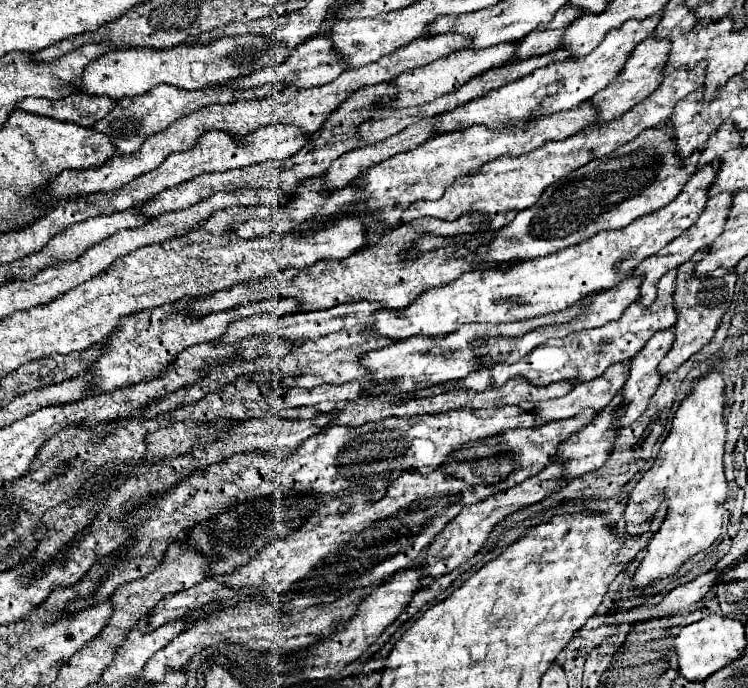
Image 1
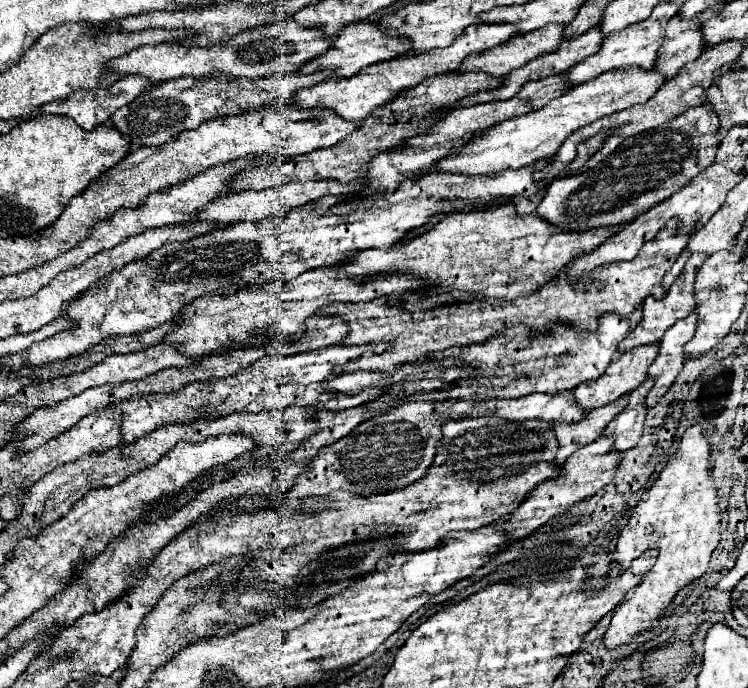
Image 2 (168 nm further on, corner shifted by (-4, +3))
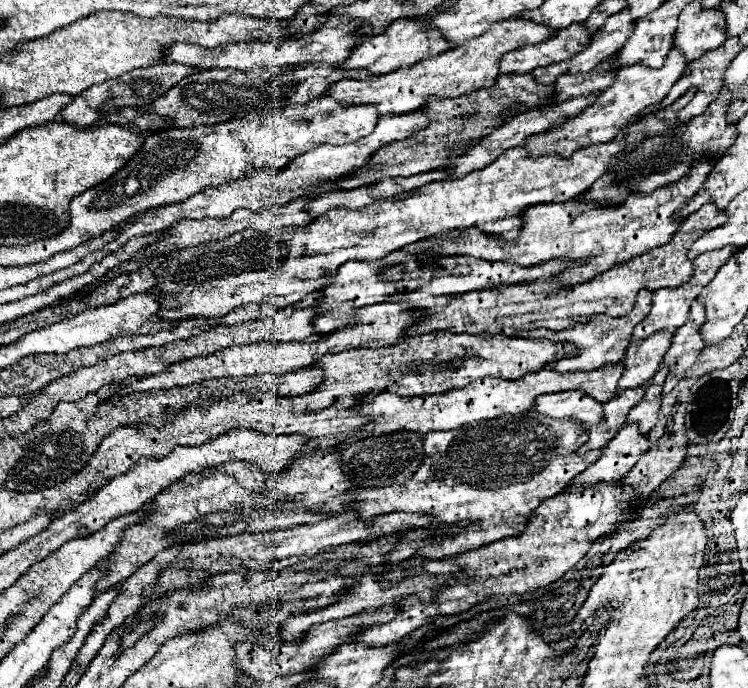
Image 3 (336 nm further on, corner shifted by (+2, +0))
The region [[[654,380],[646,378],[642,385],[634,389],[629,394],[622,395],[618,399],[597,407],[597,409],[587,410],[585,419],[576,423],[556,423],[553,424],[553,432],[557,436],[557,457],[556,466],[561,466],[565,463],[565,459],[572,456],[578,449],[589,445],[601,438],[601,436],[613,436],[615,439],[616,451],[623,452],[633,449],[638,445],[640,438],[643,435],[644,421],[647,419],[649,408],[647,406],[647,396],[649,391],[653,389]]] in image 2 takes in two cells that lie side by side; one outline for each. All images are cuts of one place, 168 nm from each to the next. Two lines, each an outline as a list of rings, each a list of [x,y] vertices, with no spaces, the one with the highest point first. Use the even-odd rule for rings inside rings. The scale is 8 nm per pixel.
[[[646,378],[642,385],[629,393],[627,408],[606,426],[603,436],[613,436],[616,451],[627,451],[638,445],[649,411],[647,396],[649,396],[649,391],[653,389],[653,386],[654,380]]]
[[[625,394],[608,405],[587,410],[585,419],[576,423],[553,424],[558,444],[556,466],[565,463],[565,459],[576,453],[578,449],[601,438],[608,423],[627,408],[629,397],[630,394]]]

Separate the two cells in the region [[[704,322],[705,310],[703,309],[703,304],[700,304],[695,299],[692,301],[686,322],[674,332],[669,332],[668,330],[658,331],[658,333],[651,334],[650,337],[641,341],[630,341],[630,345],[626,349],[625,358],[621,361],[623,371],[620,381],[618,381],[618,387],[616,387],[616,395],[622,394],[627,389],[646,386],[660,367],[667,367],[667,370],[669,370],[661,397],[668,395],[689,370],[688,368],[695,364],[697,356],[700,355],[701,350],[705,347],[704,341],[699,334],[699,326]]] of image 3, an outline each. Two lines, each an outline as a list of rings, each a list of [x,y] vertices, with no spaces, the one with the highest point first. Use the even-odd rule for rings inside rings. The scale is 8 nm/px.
[[[695,299],[692,301],[686,322],[673,332],[670,347],[662,357],[660,367],[667,367],[669,372],[663,385],[661,397],[668,395],[677,386],[677,382],[689,370],[688,368],[695,364],[697,356],[704,349],[704,341],[699,334],[699,326],[704,322],[703,304]]]
[[[663,330],[641,341],[630,341],[625,358],[621,361],[623,371],[616,387],[616,395],[637,386],[646,386],[651,381],[660,368],[672,337],[673,332]]]

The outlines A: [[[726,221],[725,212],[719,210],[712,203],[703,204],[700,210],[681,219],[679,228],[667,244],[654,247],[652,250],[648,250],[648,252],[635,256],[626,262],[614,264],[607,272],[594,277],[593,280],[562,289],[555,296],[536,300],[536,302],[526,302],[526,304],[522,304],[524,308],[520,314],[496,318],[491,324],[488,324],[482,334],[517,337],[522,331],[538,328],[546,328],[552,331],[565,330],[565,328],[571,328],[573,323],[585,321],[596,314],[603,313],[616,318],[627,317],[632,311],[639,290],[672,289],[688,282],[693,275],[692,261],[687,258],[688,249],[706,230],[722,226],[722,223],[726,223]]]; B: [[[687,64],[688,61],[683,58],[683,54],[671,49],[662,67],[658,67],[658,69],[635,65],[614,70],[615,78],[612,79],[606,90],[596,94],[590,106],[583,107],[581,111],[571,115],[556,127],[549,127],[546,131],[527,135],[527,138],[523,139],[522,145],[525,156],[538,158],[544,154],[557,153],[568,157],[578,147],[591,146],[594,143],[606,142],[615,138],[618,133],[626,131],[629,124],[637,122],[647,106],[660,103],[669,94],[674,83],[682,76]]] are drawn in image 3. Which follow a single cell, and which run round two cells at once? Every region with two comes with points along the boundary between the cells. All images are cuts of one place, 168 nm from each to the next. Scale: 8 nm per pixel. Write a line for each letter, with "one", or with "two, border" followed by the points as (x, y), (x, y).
A: one
B: one

